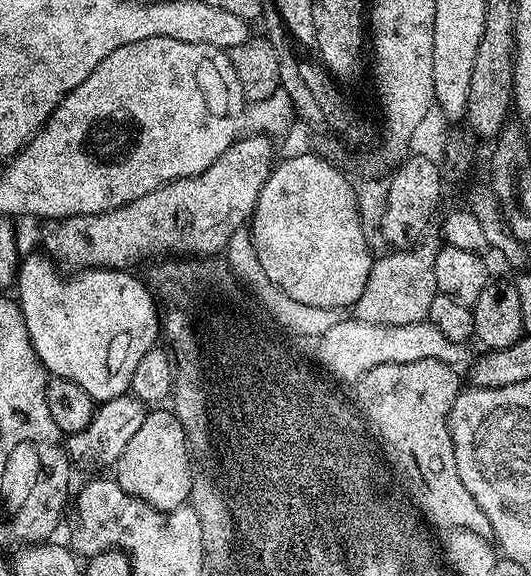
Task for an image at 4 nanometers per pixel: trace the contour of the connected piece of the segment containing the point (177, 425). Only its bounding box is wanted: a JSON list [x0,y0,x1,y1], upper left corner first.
[113,409,192,511]

